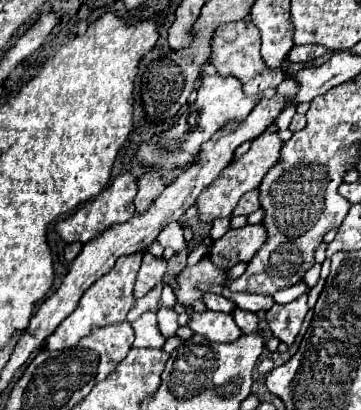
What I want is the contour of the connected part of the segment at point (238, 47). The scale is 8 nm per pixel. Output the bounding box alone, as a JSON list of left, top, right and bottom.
[210,21,284,95]

